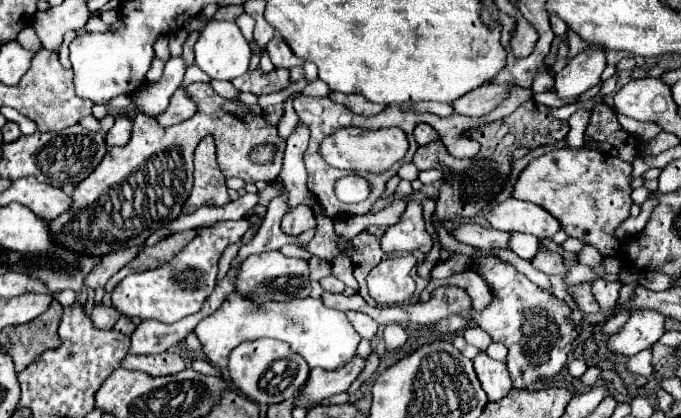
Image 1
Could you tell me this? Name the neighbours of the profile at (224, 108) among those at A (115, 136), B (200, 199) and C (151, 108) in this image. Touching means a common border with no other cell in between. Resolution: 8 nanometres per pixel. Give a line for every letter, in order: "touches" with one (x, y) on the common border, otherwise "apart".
A: touches (128, 139)
B: touches (194, 165)
C: touches (147, 117)

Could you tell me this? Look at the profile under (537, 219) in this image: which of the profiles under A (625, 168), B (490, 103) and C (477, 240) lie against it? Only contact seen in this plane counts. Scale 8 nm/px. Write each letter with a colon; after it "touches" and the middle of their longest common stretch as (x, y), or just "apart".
A: touches (539, 206)
B: apart
C: touches (499, 230)

